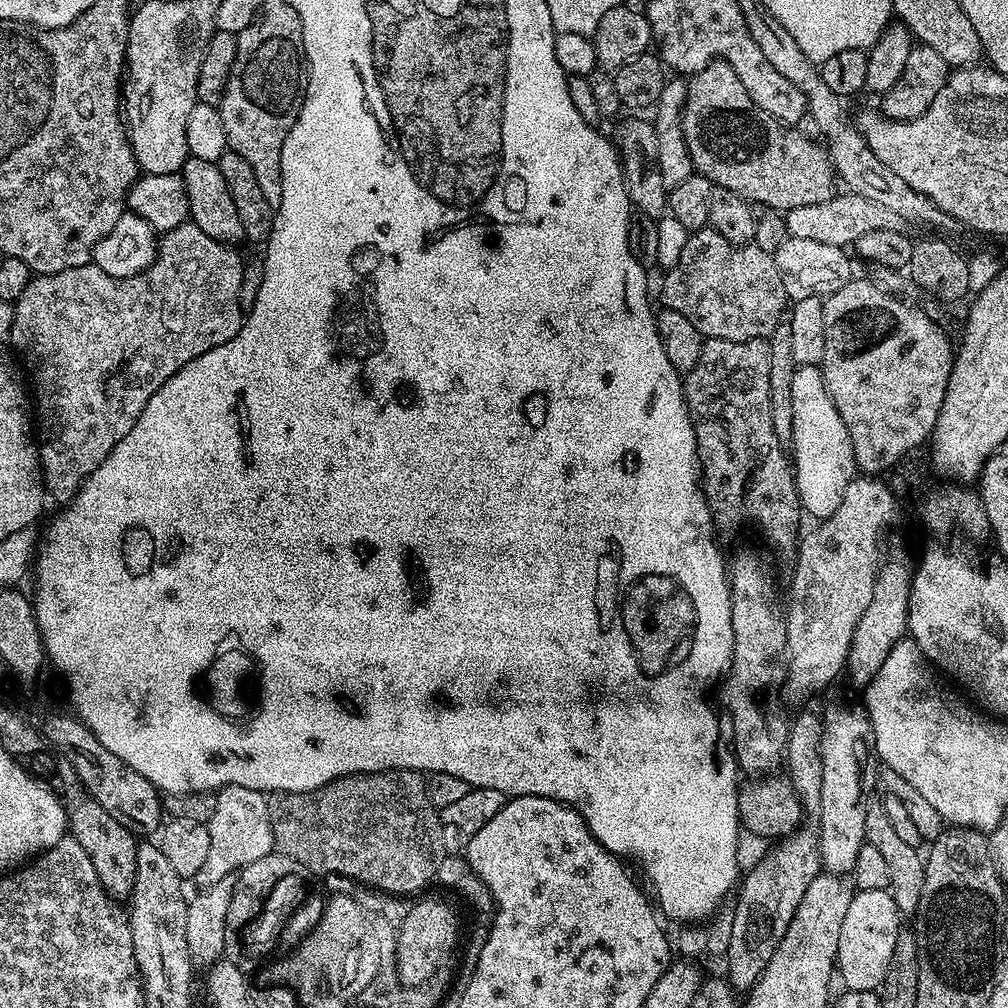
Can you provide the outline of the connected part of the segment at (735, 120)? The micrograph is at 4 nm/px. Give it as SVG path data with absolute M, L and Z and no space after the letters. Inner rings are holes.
M718 59L712 61L702 71L695 72L688 80L688 93L686 94L684 113L682 114L682 130L686 138L686 146L690 150L693 169L699 175L706 177L715 187L730 190L753 205L765 204L767 208L787 210L789 208L797 208L798 206L814 206L814 202L826 202L831 196L837 195L838 177L832 170L832 162L828 158L827 151L816 140L807 140L795 127L782 124L770 114L766 114L766 110L762 110L754 102L754 98L750 98L746 86L742 86L742 78L738 78L738 74L734 74L732 67L724 60Z

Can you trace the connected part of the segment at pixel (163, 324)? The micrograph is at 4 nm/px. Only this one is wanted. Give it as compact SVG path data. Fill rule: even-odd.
M185 222L159 237L156 259L152 261L152 265L145 272L139 272L137 276L114 278L104 273L101 268L97 268L95 264L90 263L86 266L55 272L49 276L37 275L28 283L24 293L14 301L14 320L10 344L12 342L11 347L14 352L14 347L16 347L15 355L17 357L20 355L24 359L25 369L23 368L23 371L26 376L26 371L28 371L27 379L30 384L30 379L32 379L32 384L36 387L34 420L38 425L40 471L44 473L44 486L51 499L53 496L54 499L60 500L59 502L67 502L80 491L80 487L84 485L84 479L90 474L94 474L94 470L98 470L98 466L107 458L110 450L114 450L114 446L118 446L118 442L122 442L122 438L126 438L126 434L130 434L130 426L134 426L134 422L138 422L138 414L142 414L142 410L146 410L146 402L150 402L150 398L156 393L158 386L162 386L162 382L166 382L174 374L178 374L178 370L182 370L182 366L186 366L186 362L194 362L194 358L206 354L206 350L214 350L214 346L222 346L222 342L230 342L230 338L234 338L234 334L238 334L238 330L244 325L246 312L240 307L244 260L236 251L235 247L210 238L210 234L202 234L202 230L198 230L196 224Z

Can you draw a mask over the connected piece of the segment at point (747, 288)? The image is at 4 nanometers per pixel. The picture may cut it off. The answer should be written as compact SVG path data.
M711 226L689 235L678 262L663 275L659 303L670 310L678 310L678 314L687 318L690 326L700 331L704 338L722 338L734 342L768 340L774 329L785 319L786 309L790 304L784 275L778 270L773 253L762 250L755 242L734 246L726 242L726 238L722 238L722 234L718 234Z

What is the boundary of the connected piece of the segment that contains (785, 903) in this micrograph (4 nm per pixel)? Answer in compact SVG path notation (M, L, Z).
M800 712L791 717L786 749L786 779L798 794L804 808L806 823L796 831L777 839L767 854L753 869L745 871L738 884L740 897L732 912L732 929L728 932L728 973L726 979L737 993L744 994L756 985L766 962L774 958L778 942L786 934L806 886L821 875L820 862L820 803L822 802L822 754L820 743L824 721L812 712Z

